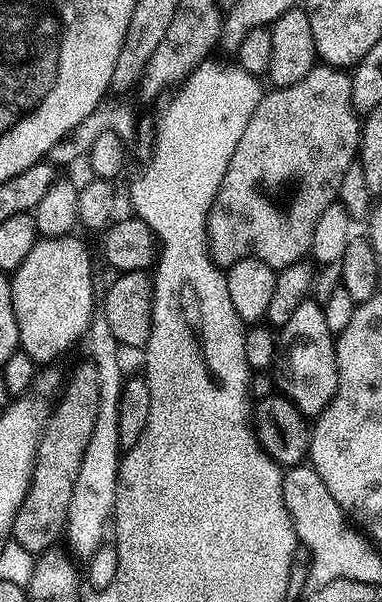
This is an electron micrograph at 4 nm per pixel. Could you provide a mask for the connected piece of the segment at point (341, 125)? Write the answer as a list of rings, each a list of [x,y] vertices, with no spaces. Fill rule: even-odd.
[[[316,63],[309,71],[309,75],[305,75],[305,79],[301,79],[284,89],[272,88],[270,91],[264,92],[263,97],[253,111],[253,115],[249,115],[249,123],[245,123],[245,131],[241,131],[241,139],[237,139],[237,147],[233,151],[233,155],[229,159],[229,167],[225,171],[225,179],[213,199],[211,210],[207,213],[207,252],[210,254],[212,261],[220,267],[230,267],[233,263],[237,263],[246,257],[256,257],[265,263],[269,263],[269,267],[278,271],[284,269],[287,265],[292,265],[306,258],[311,251],[313,227],[317,225],[317,219],[320,218],[321,211],[327,205],[334,204],[334,201],[338,198],[335,196],[338,195],[339,188],[342,187],[343,180],[346,179],[351,165],[353,169],[353,162],[359,152],[360,124],[360,118],[351,106],[350,76],[342,68],[334,65]]]

